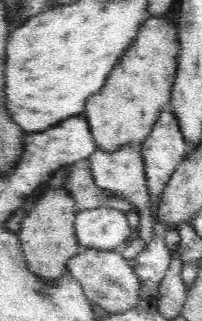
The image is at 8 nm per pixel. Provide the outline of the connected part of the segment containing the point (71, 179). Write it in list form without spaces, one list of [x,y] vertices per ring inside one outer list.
[[[72,165],[68,170],[66,180],[64,180],[64,187],[65,191],[69,192],[74,199],[76,212],[102,207],[118,209],[125,213],[130,210],[137,212],[134,206],[119,196],[98,188],[90,168],[80,169]]]

